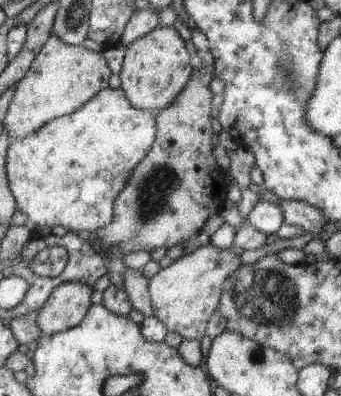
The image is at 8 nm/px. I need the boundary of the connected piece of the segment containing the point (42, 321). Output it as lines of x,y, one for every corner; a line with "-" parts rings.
82,282
57,285
37,313
36,327
44,335
64,332
79,325
92,305
93,288

